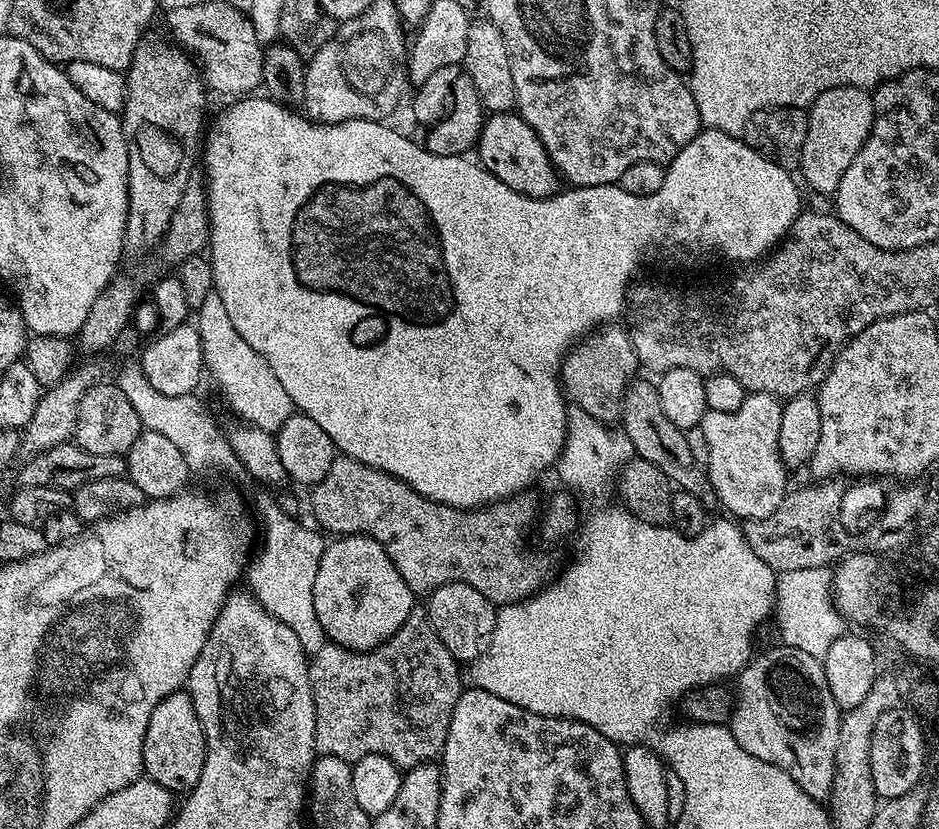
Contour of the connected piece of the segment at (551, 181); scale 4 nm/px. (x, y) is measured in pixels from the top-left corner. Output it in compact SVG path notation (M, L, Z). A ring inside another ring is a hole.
M515 111L494 112L485 119L478 141L479 152L479 163L483 164L490 174L506 182L510 190L539 200L556 195L558 173L552 159L548 157L546 146L540 140L540 135Z

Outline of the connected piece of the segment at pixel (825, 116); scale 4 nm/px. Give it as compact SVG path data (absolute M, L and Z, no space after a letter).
M831 88L826 90L816 101L807 109L808 113L808 129L806 130L806 146L802 146L802 158L800 159L799 175L804 175L804 180L816 192L835 193L838 182L842 182L842 174L846 174L846 166L850 166L850 162L854 162L854 154L858 154L858 150L862 150L862 146L866 142L866 138L872 129L874 122L874 106L872 105L872 92L863 88Z

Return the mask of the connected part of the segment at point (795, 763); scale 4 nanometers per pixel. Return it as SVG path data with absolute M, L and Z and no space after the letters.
M778 646L761 656L760 653L753 655L748 665L738 673L739 680L740 685L734 688L736 708L730 721L730 731L738 746L742 746L746 754L754 754L754 758L762 758L762 762L770 762L786 770L786 774L790 774L790 778L794 778L794 782L798 782L798 786L802 786L810 798L827 801L832 794L834 754L838 754L838 730L842 713L830 695L823 663L802 650Z

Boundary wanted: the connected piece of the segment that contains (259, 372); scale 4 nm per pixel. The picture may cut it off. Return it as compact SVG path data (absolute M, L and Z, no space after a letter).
M212 291L206 296L202 306L196 310L195 324L199 330L199 337L202 338L203 358L207 371L213 374L221 394L224 396L227 404L240 416L241 421L247 424L253 424L256 428L264 429L267 432L275 433L284 422L288 420L295 412L296 407L290 394L283 389L282 382L275 377L274 370L270 364L256 350L242 339L242 334L234 327L234 322L227 313L226 305L222 303L222 298L216 291Z

